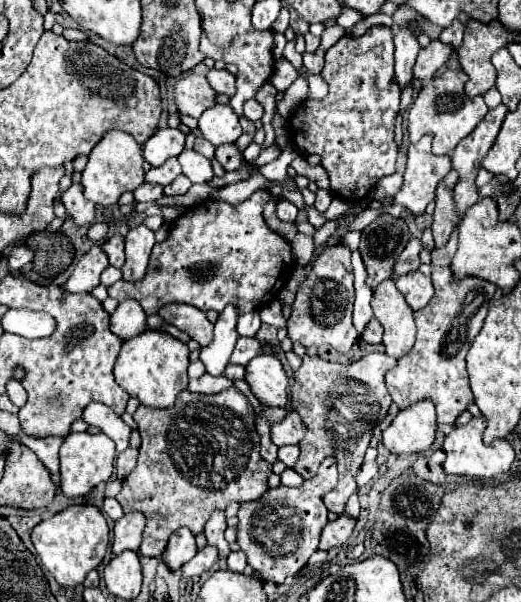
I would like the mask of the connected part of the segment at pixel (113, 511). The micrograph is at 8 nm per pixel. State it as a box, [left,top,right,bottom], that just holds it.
[103,498,125,520]

